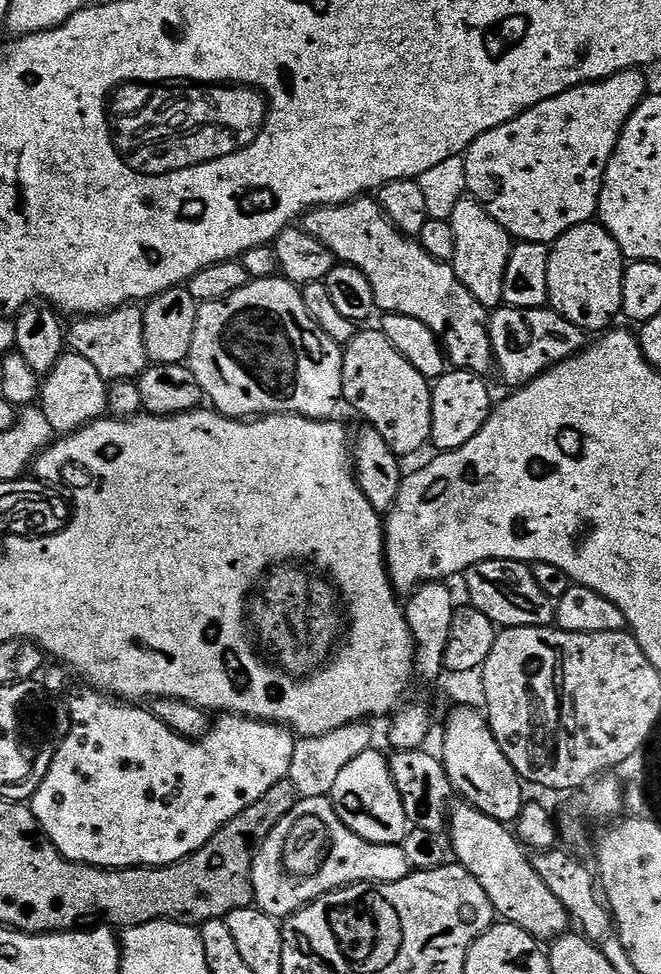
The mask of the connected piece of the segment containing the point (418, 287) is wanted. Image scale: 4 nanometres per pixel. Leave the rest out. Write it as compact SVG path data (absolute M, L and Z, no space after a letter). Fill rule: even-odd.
M357 198L349 200L346 204L330 204L322 208L313 208L311 212L305 212L302 217L302 227L304 231L309 232L314 238L318 238L318 242L322 242L322 246L326 246L336 256L337 261L342 264L348 264L352 268L356 268L362 274L366 274L366 278L370 282L370 290L374 290L374 298L376 299L376 307L381 313L387 314L397 312L406 318L418 318L418 322L422 322L426 326L430 326L430 330L440 340L444 349L445 357L450 361L453 369L461 372L473 372L479 376L487 377L488 371L493 371L494 357L492 354L492 343L490 342L490 334L488 333L488 321L490 319L489 309L482 306L482 302L478 302L478 298L474 298L474 294L470 294L470 290L466 290L466 286L462 286L462 282L458 278L458 274L452 268L451 264L443 264L441 260L430 258L430 254L426 254L426 250L415 239L409 238L404 233L397 230L388 219L383 208L372 198Z

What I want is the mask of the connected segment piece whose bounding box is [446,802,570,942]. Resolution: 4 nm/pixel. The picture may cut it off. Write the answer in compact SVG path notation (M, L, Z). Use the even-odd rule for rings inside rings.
M460 802L451 809L447 835L452 835L450 852L455 863L461 864L486 890L493 913L501 921L526 930L534 939L548 942L557 934L569 931L570 917L562 902L546 890L546 882L538 878L526 849L510 831L509 825L500 824L494 818L482 814L482 810L467 802Z

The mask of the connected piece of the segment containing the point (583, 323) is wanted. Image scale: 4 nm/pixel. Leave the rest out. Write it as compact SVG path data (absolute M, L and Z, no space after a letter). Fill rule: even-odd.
M599 222L579 224L559 236L548 257L548 304L566 322L583 328L585 333L600 334L622 312L622 282L626 261L618 242Z

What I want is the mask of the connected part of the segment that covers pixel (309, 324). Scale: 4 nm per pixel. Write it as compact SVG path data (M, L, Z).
M273 278L271 280L252 280L242 290L234 290L226 298L218 302L206 302L196 309L196 325L194 326L194 342L190 346L190 354L187 358L188 369L198 378L198 386L204 392L207 403L221 416L231 416L233 420L246 420L249 418L259 418L261 416L277 416L283 412L288 412L291 416L305 416L311 420L327 420L335 417L336 407L341 407L344 399L342 390L342 362L344 354L341 345L334 342L321 328L317 328L314 318L304 305L304 293L297 285L291 284L289 280L283 278Z

